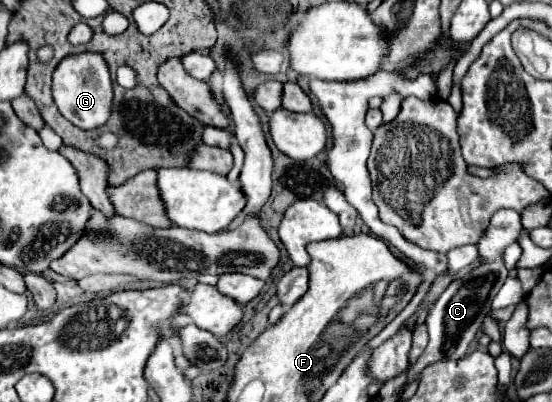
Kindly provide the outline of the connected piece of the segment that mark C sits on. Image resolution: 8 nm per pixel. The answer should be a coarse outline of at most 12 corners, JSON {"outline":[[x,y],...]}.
{"outline":[[513,209],[493,213],[481,265],[455,279],[427,317],[429,345],[407,369],[461,359],[509,271],[521,235]]}

